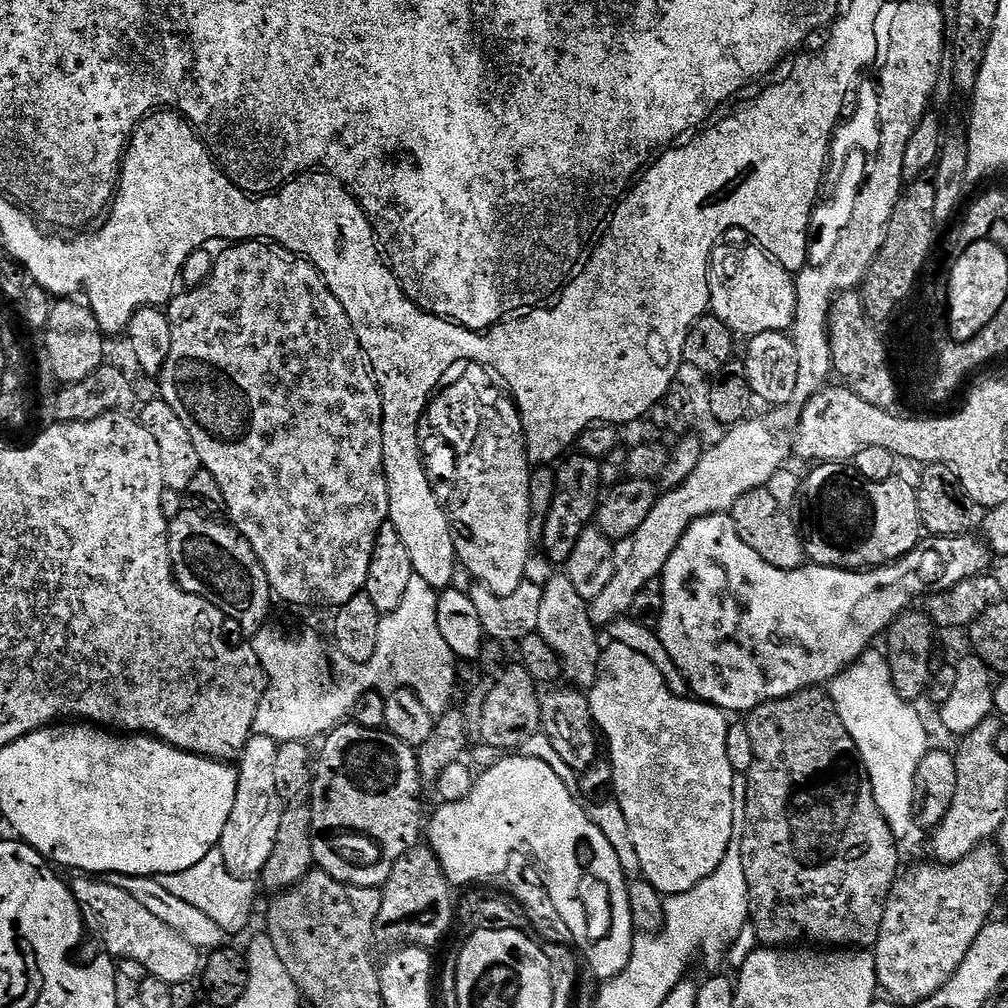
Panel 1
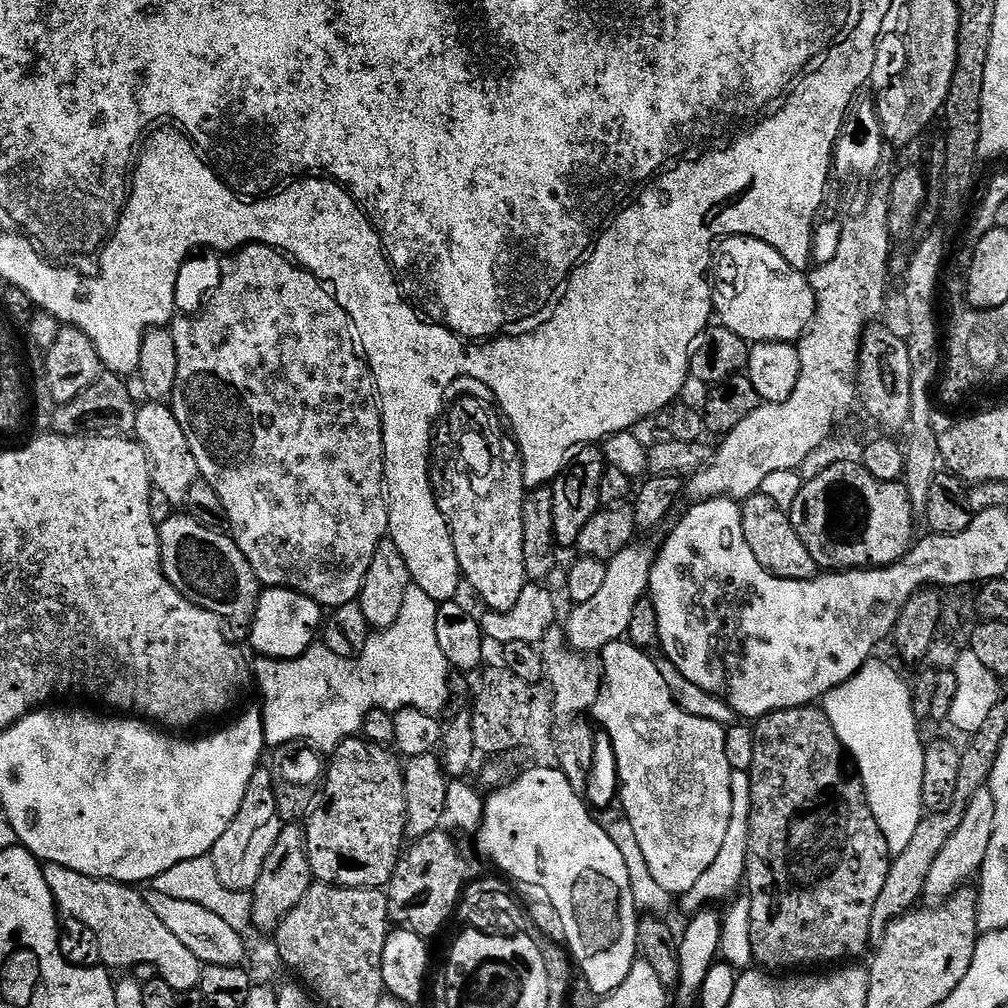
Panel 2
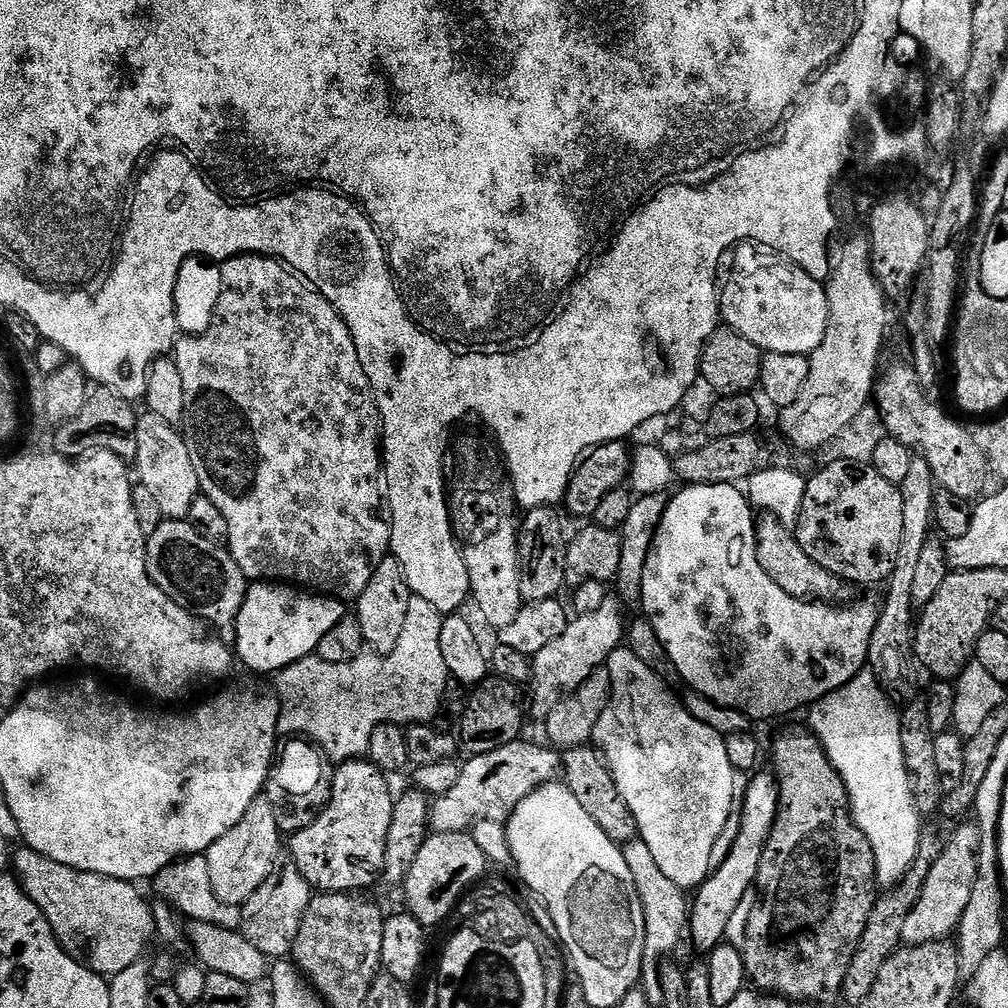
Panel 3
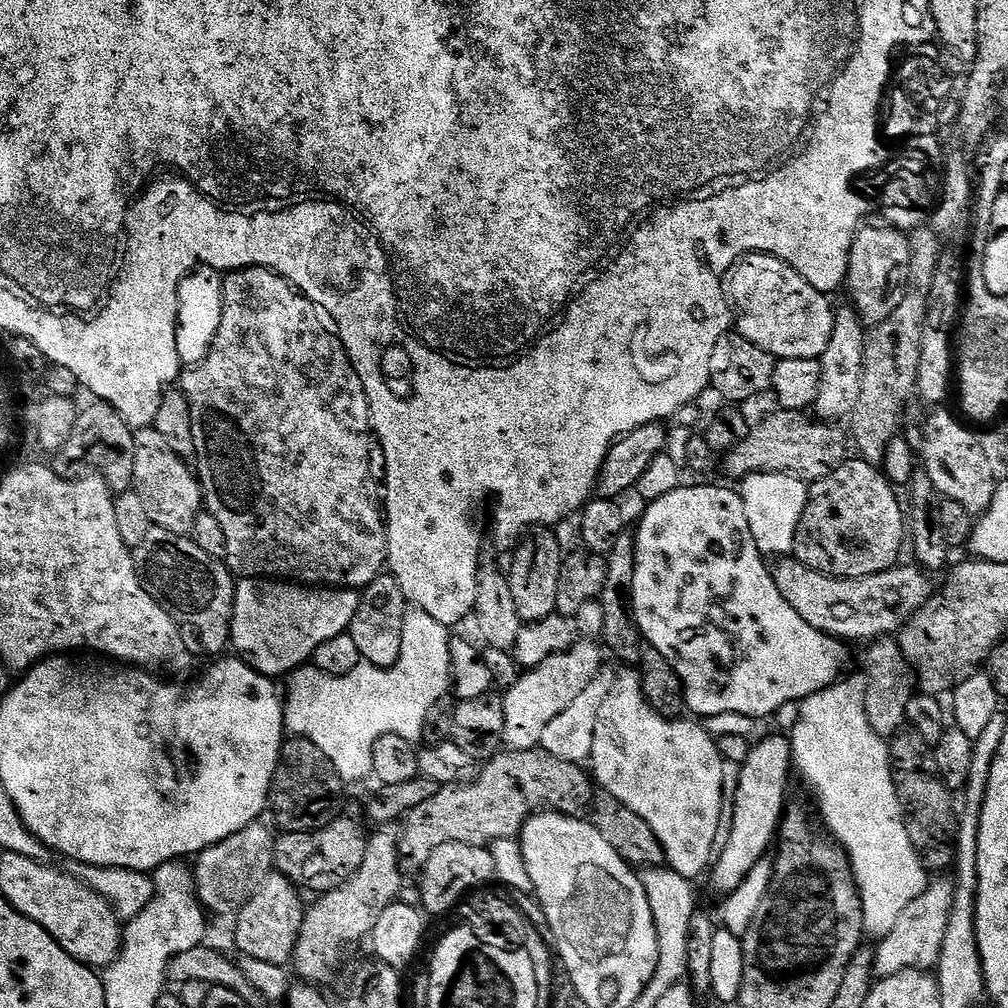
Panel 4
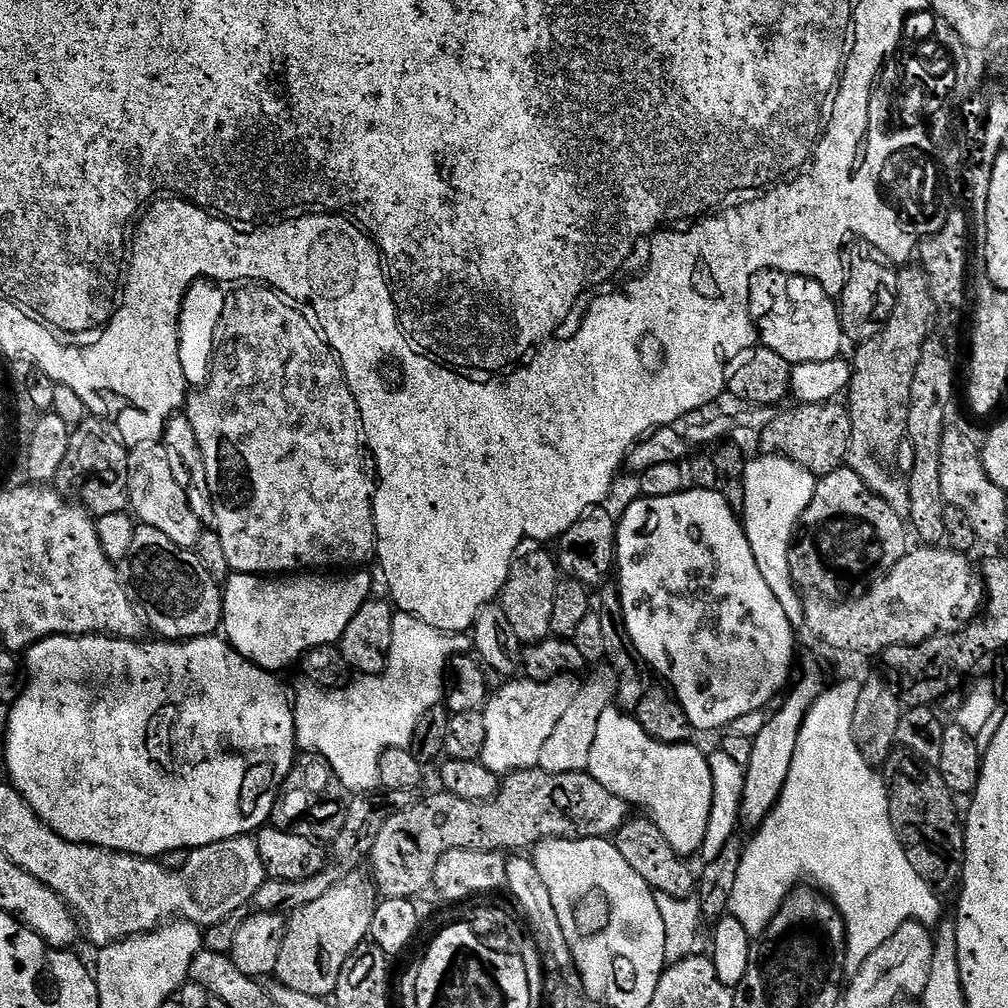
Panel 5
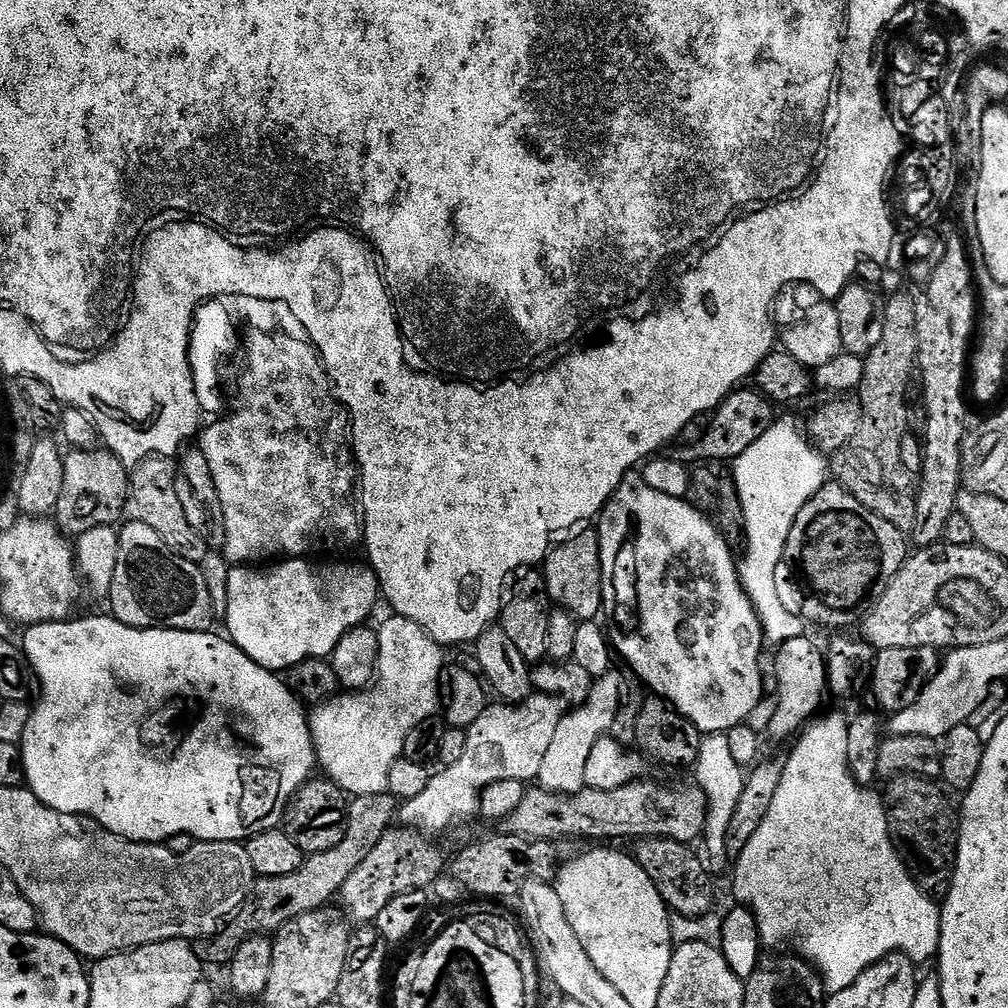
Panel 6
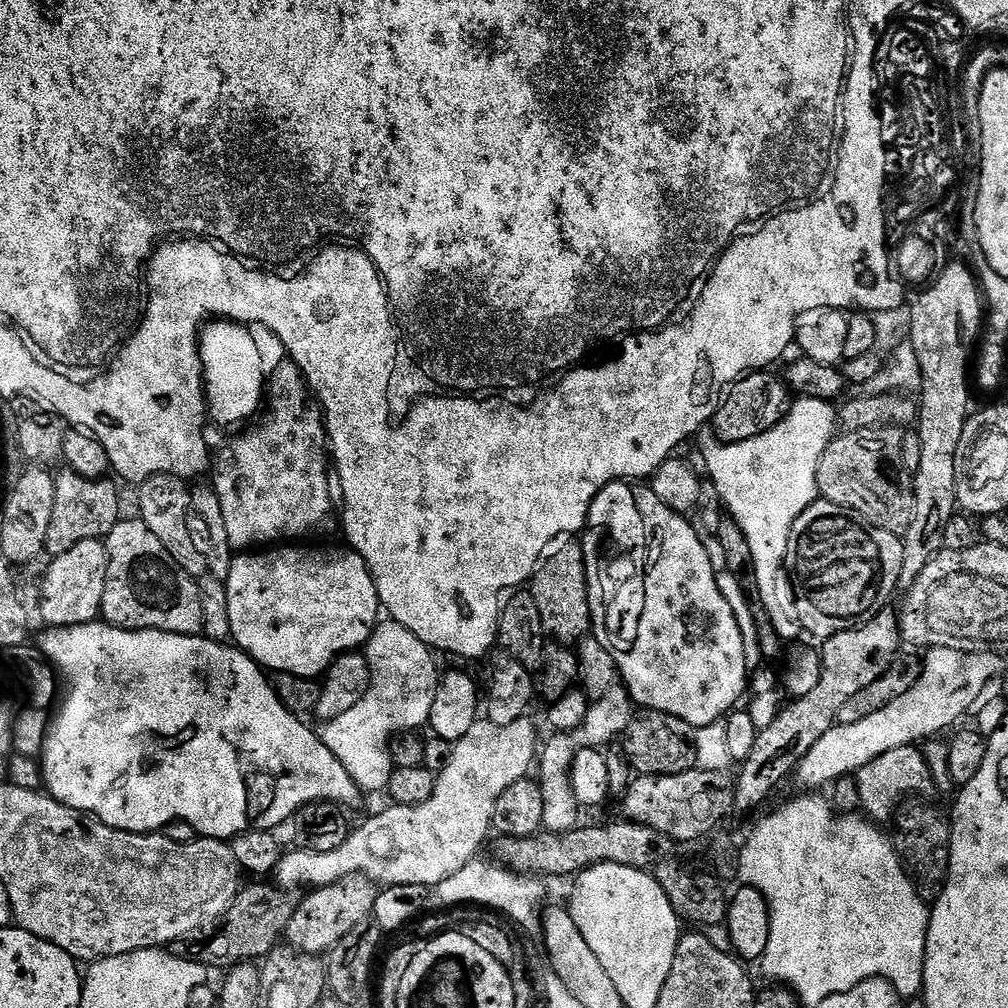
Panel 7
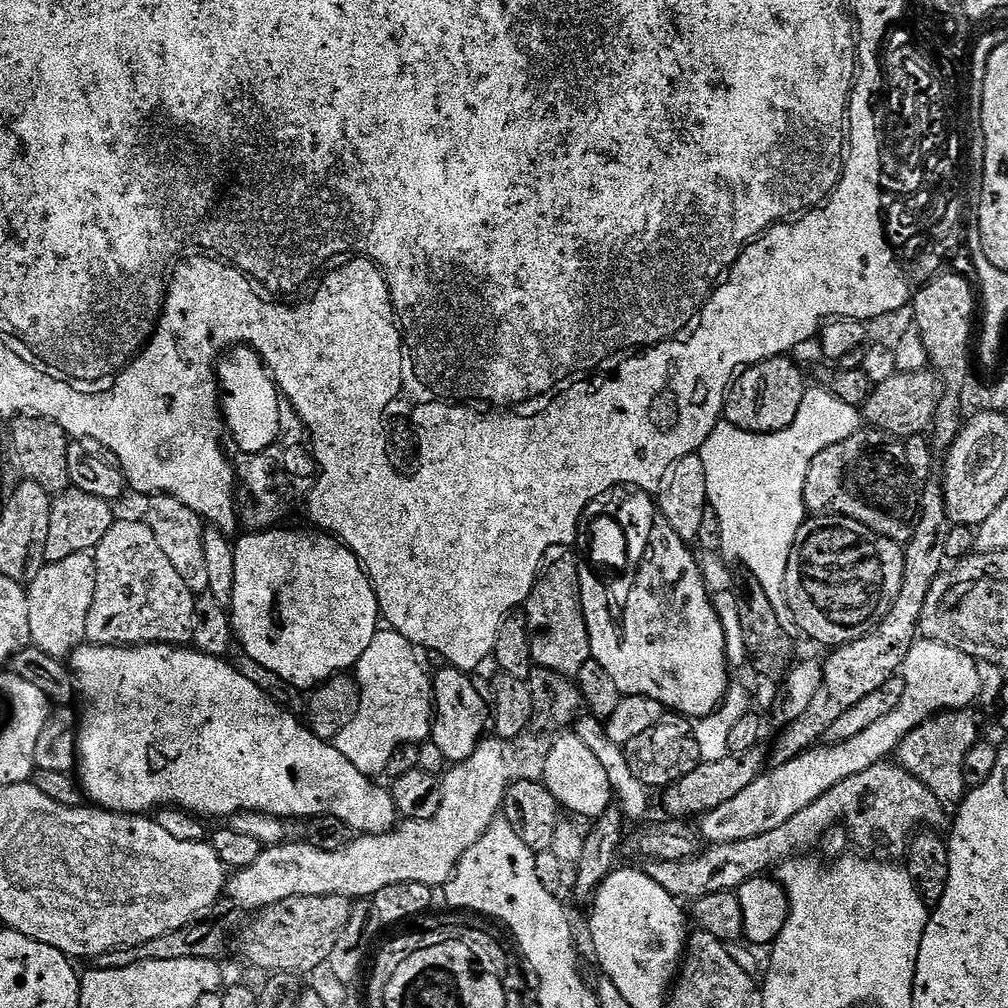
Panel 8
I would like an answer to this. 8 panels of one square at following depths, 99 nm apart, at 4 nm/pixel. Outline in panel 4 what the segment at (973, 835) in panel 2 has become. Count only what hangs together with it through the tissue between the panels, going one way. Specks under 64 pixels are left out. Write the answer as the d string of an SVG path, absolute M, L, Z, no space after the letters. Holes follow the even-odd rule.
M933 879L928 889L918 898L914 898L914 902L906 906L906 910L902 910L898 922L894 922L894 930L890 930L883 936L877 943L880 945L875 945L875 975L883 978L911 968L935 969L940 963L942 942L946 942L946 928L950 926L950 916L955 901L955 883L951 879L949 881Z

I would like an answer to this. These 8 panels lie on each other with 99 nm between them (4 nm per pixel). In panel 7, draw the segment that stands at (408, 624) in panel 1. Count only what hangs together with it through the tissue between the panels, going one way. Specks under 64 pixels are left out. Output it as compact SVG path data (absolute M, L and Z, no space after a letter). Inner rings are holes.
M388 618L377 623L372 640L380 640L380 670L378 666L368 692L354 710L338 714L338 718L327 721L321 727L324 729L318 732L321 742L330 746L334 758L346 766L346 774L354 778L364 794L383 793L387 789L394 767L390 747L392 737L400 732L423 729L431 721L442 675L441 669L436 669L437 657L433 649L424 644L422 638L410 634L410 630L397 620Z

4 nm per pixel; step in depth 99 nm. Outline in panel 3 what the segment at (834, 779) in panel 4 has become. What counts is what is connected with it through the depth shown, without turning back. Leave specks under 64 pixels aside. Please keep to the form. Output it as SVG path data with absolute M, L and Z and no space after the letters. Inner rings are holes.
M865 670L859 672L850 682L846 682L846 686L817 700L807 713L809 714L807 723L811 731L816 733L830 762L838 770L840 777L844 779L852 820L860 827L862 834L866 834L870 842L876 863L876 879L884 886L897 884L906 874L906 870L910 870L918 854L922 827L922 813L916 806L916 799L912 793L906 762L902 754L900 717L897 709L892 709L888 702L890 702L889 697L875 673Z

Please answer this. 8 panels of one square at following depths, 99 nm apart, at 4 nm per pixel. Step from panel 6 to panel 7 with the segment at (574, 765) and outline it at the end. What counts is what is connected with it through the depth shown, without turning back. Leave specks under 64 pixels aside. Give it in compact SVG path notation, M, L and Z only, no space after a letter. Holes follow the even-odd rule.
M617 686L610 694L606 694L601 700L595 701L589 707L588 714L582 726L578 726L572 732L552 734L548 745L543 745L538 756L538 783L542 790L542 818L544 819L543 831L546 832L571 832L581 823L580 812L582 806L574 794L572 785L572 763L576 753L583 748L603 749L613 743L617 738L623 737L624 731L631 726L634 719L634 701L627 687Z

